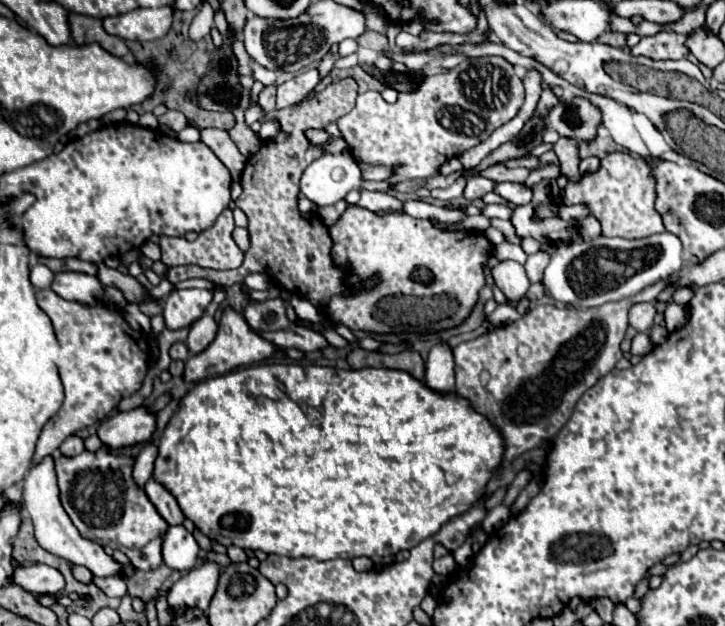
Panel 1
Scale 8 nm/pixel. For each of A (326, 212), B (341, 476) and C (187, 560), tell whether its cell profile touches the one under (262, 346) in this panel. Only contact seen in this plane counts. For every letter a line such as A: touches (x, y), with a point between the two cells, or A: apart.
A: apart
B: touches (234, 369)
C: apart

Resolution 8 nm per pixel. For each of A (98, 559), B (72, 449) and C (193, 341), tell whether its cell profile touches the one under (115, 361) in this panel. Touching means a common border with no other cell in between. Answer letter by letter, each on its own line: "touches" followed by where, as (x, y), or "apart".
A: touches (42, 458)
B: touches (64, 440)
C: apart

